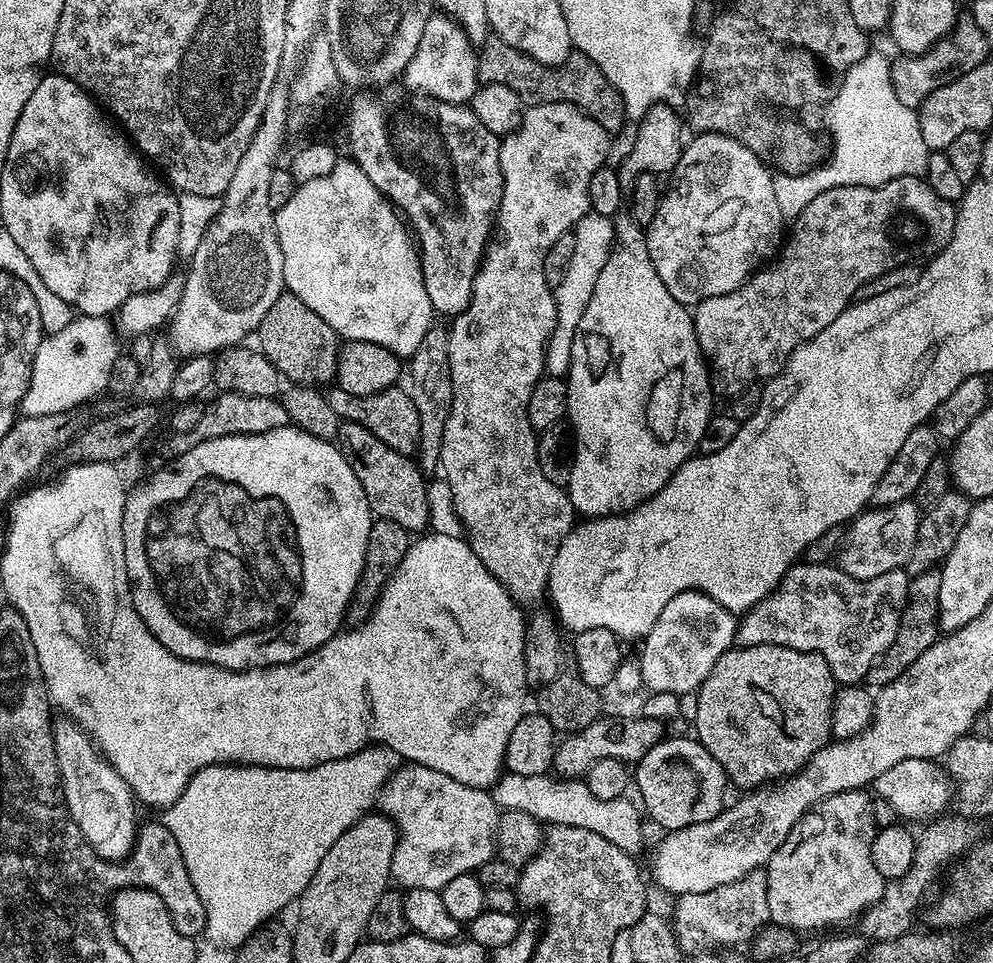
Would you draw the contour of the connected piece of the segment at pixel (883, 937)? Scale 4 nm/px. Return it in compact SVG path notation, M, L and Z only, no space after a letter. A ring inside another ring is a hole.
M959 814L941 815L939 818L925 823L921 832L916 836L916 849L914 850L914 862L906 874L897 880L889 880L885 883L882 898L874 902L865 910L864 915L859 917L858 931L869 942L881 944L890 942L894 938L902 938L908 932L913 931L916 915L925 907L924 899L928 891L936 884L936 879L944 872L944 867L955 865L966 853L973 849L977 843L976 828L971 819Z

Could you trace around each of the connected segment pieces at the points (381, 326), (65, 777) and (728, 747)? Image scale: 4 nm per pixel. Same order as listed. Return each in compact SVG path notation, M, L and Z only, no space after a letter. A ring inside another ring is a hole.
M351 158L337 159L334 170L330 170L330 174L326 174L322 178L314 178L314 182L299 185L295 194L290 198L290 202L286 206L275 209L275 214L276 233L278 242L282 246L285 289L298 298L302 298L302 302L306 302L306 306L310 306L310 310L314 310L314 314L318 314L318 318L322 318L322 322L329 324L336 331L337 336L345 341L374 342L378 346L386 346L386 350L390 350L398 357L411 358L414 350L418 350L418 345L422 342L426 330L433 327L434 324L430 294L426 294L426 286L420 269L420 256L417 245L414 243L413 233L406 227L401 213L393 208L392 203L380 193L378 186L374 186L374 182L370 182L370 178L366 178L362 166L358 166Z
M71 718L60 719L53 723L52 737L58 758L60 785L68 812L74 818L78 830L82 830L88 845L102 860L119 862L131 857L138 835L136 797L132 795L126 778L122 778L122 774L118 774L118 770L110 766L96 743L88 737L86 729Z
M769 644L746 646L745 648L733 646L722 654L722 658L718 658L718 662L714 662L714 670L710 670L710 674L706 674L702 686L695 693L695 739L699 740L702 746L706 746L706 750L710 750L710 754L714 754L714 758L718 758L718 762L729 781L735 787L737 784L738 787L744 788L740 790L755 790L771 785L773 782L783 781L785 778L793 776L795 772L799 772L800 769L805 768L814 758L814 754L818 754L818 750L825 748L832 740L832 697L836 695L837 687L836 679L832 677L832 671L826 662L826 658L822 658L817 652L803 652L786 646L770 646Z

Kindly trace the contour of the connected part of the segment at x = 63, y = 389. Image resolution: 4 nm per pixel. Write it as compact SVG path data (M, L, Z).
M80 314L73 317L65 329L45 335L38 354L34 354L30 382L20 403L23 415L70 412L107 389L111 367L118 357L114 330L109 322L107 317Z

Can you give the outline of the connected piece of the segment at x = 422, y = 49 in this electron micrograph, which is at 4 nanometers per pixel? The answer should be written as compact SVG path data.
M433 14L426 22L426 30L422 30L422 39L418 41L418 50L414 50L414 58L410 58L406 66L402 84L412 94L451 104L468 104L478 87L477 59L472 41L456 21L443 14Z

